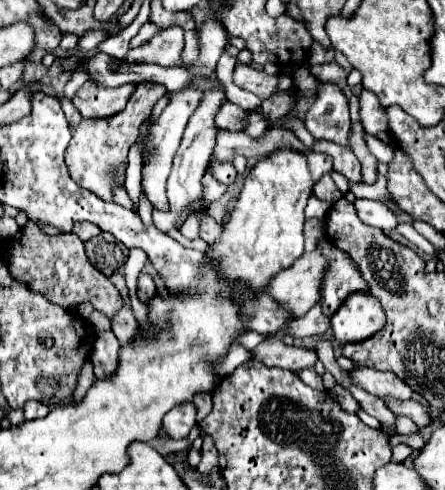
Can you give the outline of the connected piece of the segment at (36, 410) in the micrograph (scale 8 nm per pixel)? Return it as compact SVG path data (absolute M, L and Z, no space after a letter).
M26 401L24 419L38 419L38 417L46 417L46 415L48 415L46 405L40 405L40 401Z

